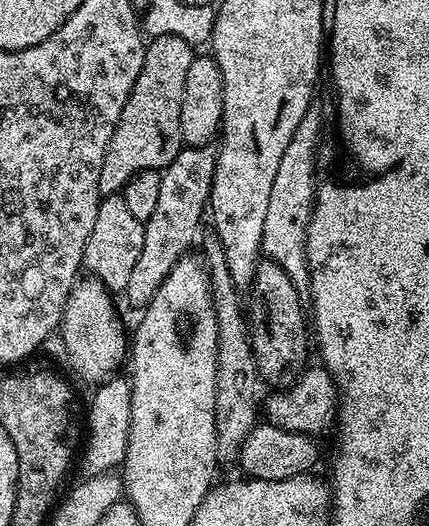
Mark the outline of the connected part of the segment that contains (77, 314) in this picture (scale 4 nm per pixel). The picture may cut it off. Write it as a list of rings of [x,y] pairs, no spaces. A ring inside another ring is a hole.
[[[84,276],[72,287],[70,296],[64,305],[64,317],[60,319],[58,327],[59,337],[64,339],[64,352],[67,361],[72,361],[72,366],[91,384],[99,384],[105,378],[111,378],[117,373],[120,361],[127,359],[130,354],[130,334],[124,331],[124,322],[112,303],[113,295],[105,286],[91,276]]]

